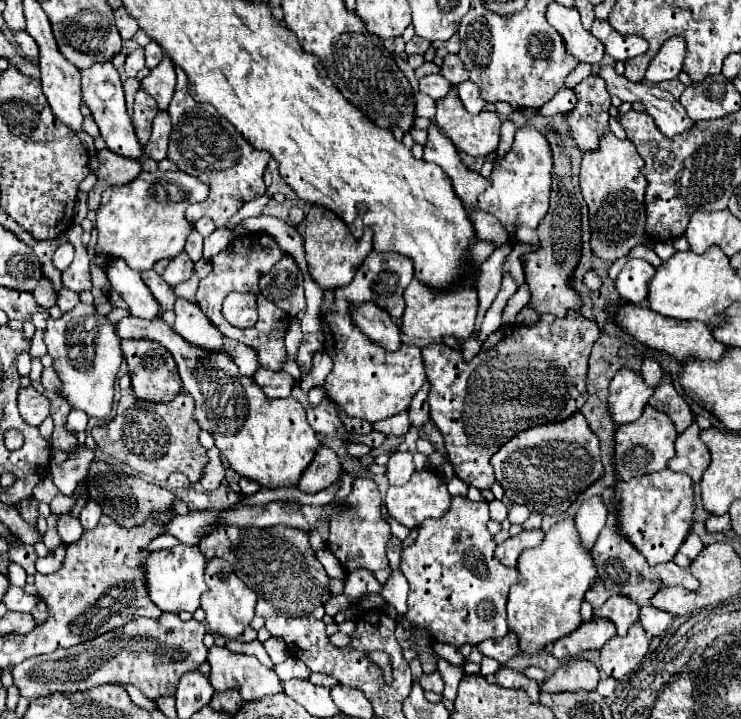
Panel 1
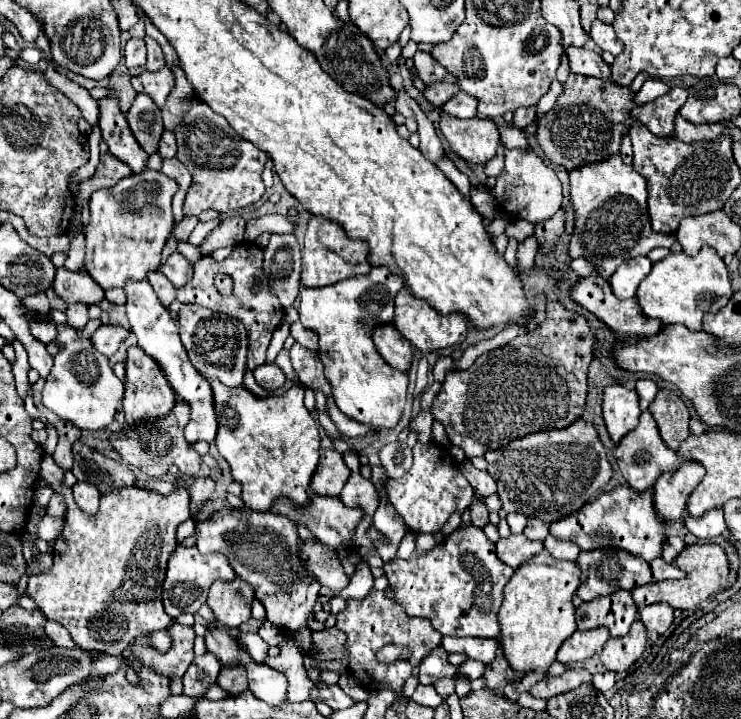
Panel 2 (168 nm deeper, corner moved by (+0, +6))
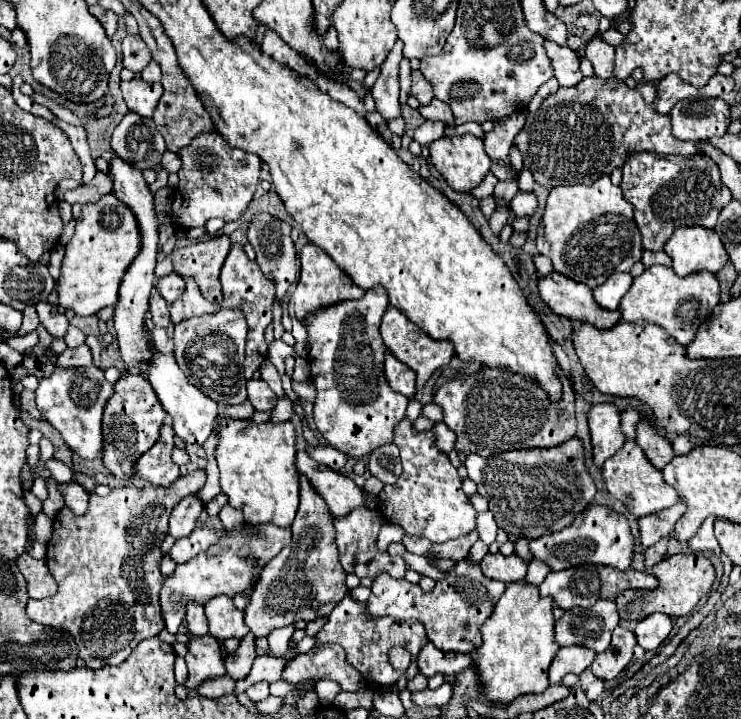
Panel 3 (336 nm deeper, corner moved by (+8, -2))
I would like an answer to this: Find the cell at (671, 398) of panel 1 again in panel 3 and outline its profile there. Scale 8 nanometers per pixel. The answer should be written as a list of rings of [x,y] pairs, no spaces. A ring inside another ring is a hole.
[[[641,420],[637,424],[637,438],[635,442],[639,444],[639,448],[645,452],[647,460],[657,468],[657,470],[663,470],[665,464],[669,460],[673,460],[673,448],[669,444],[669,440],[665,440],[657,428],[651,426],[649,420]]]

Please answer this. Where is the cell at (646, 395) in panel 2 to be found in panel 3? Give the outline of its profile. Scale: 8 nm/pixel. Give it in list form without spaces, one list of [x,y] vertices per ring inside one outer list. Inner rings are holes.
[[[625,410],[621,414],[621,432],[625,434],[627,440],[633,440],[635,438],[635,426],[637,426],[639,420],[641,418],[639,418],[639,414],[635,410]]]

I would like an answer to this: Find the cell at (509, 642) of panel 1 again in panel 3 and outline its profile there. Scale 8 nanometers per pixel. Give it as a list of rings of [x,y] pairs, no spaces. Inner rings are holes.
[[[427,642],[419,656],[417,656],[417,666],[419,672],[427,678],[435,676],[435,674],[443,674],[443,676],[453,676],[463,672],[465,668],[469,668],[473,662],[471,656],[467,654],[453,654],[453,652],[439,652],[431,642]]]

